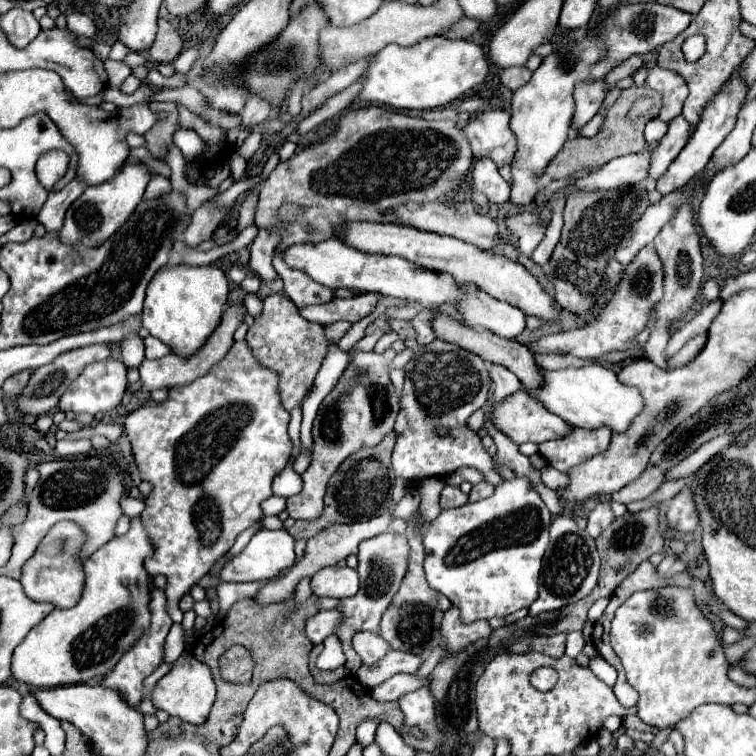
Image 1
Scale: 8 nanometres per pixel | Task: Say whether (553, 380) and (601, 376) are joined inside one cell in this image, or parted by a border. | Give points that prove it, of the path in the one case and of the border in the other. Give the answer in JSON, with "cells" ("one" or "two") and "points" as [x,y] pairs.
{"cells":"one","points":[[577,388]]}

